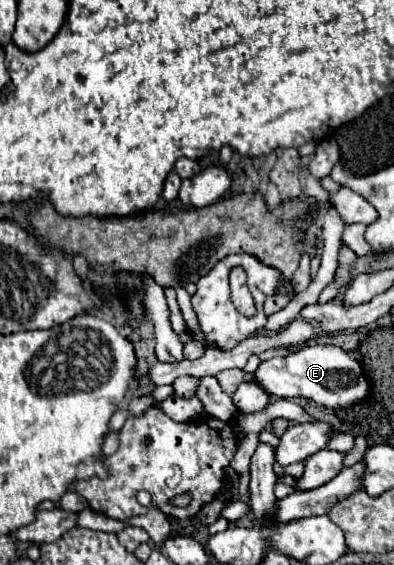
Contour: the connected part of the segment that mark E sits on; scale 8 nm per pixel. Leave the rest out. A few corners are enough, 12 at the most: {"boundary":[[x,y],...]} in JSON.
{"boundary":[[333,344],[261,362],[255,380],[277,398],[325,408],[369,400],[357,358]]}

